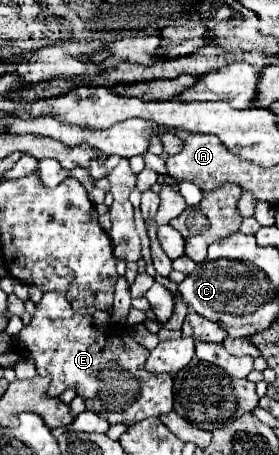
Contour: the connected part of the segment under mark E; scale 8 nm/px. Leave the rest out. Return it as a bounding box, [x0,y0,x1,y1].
[17,294,173,424]

